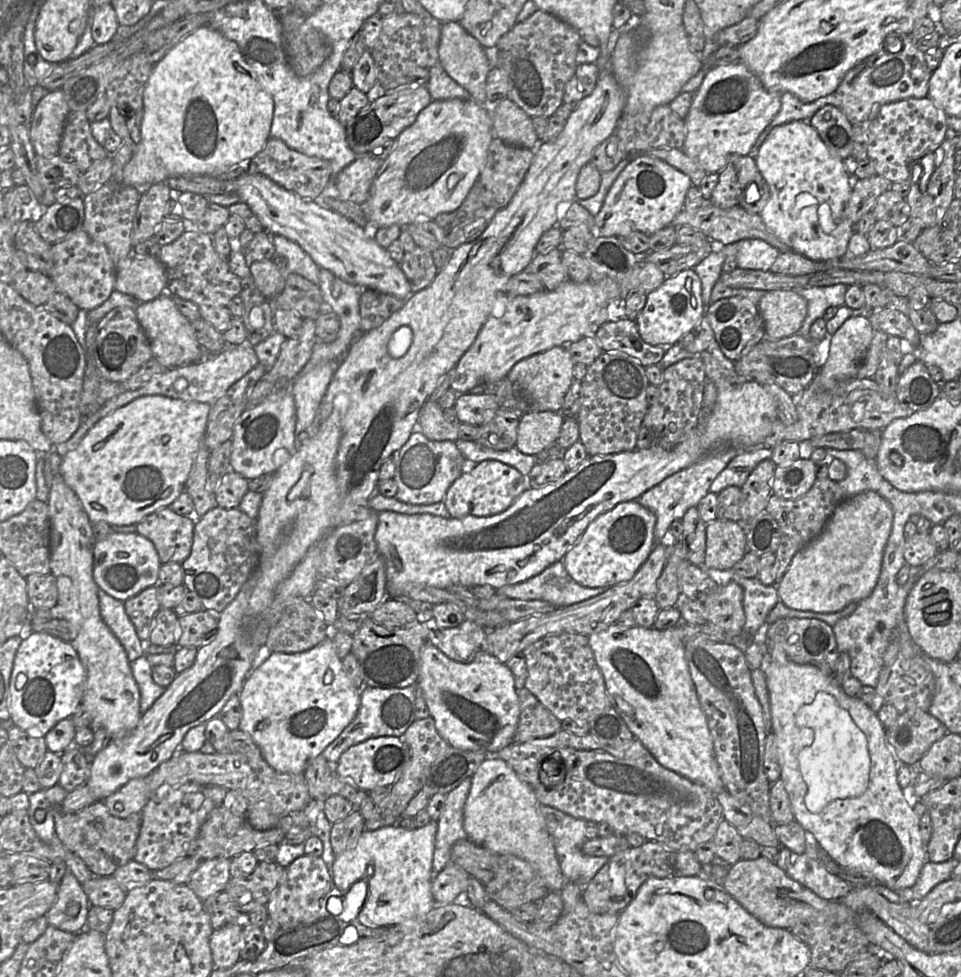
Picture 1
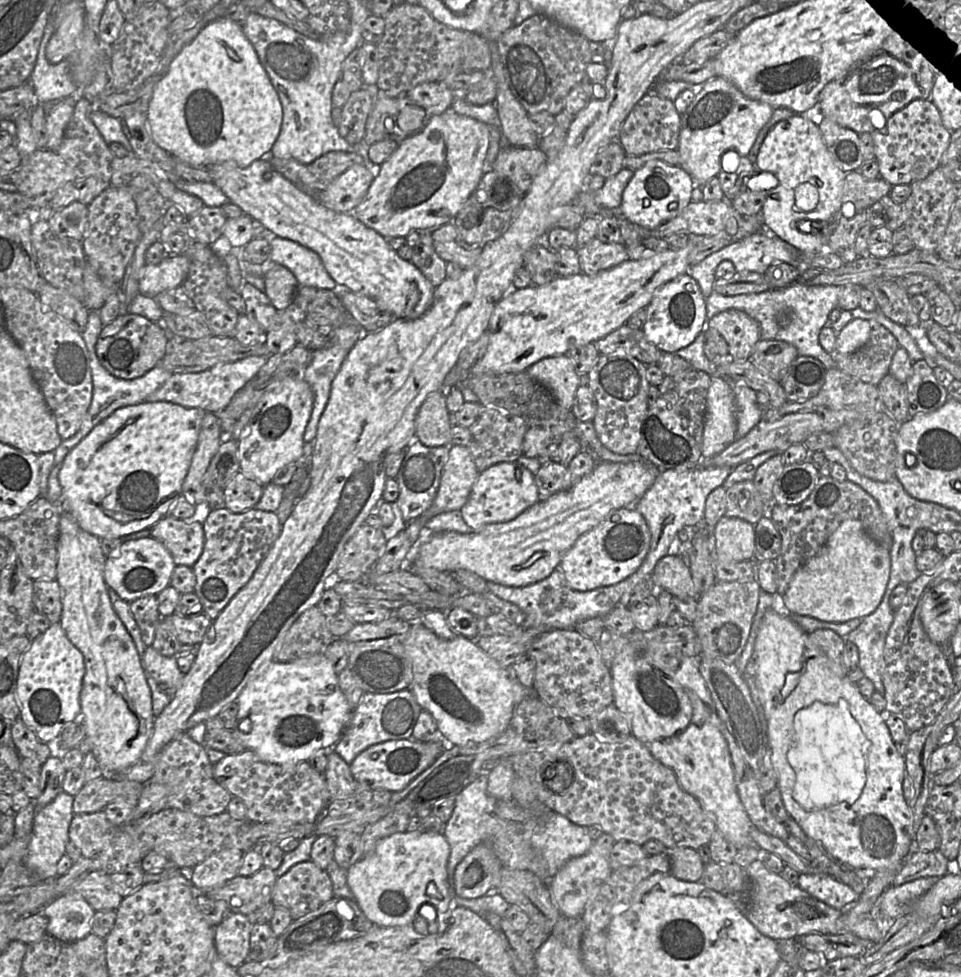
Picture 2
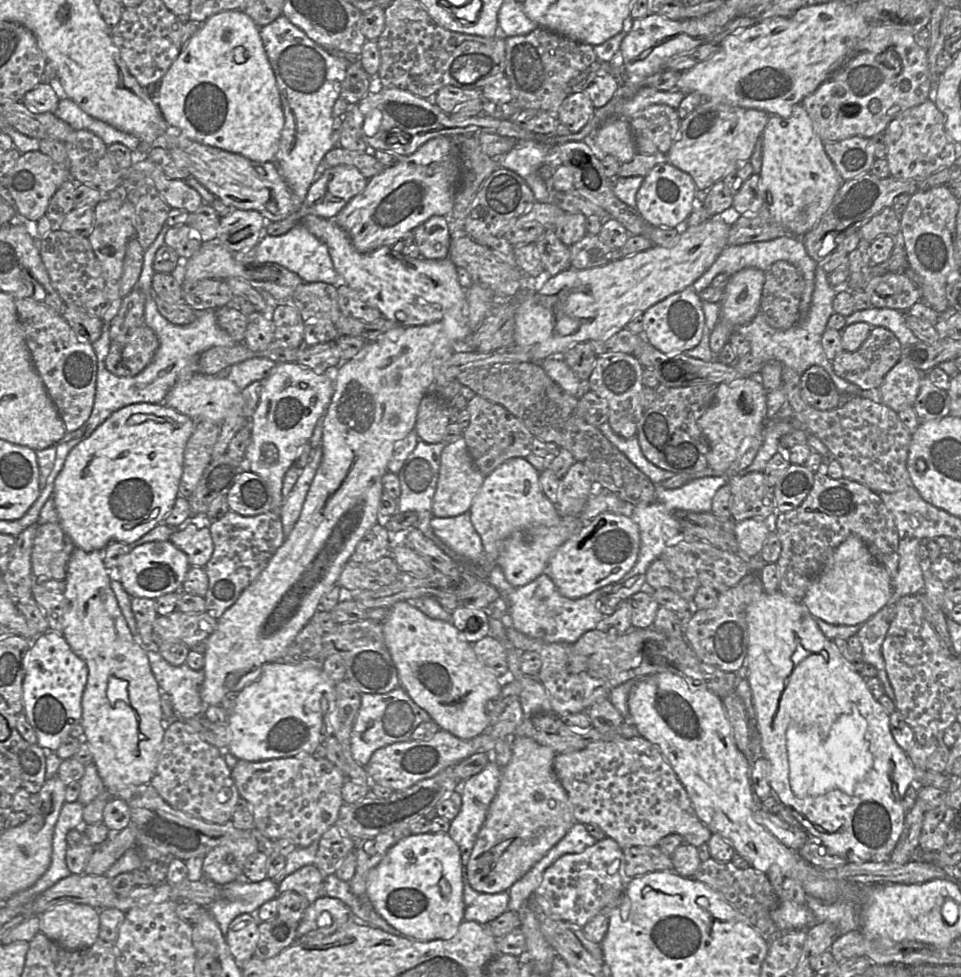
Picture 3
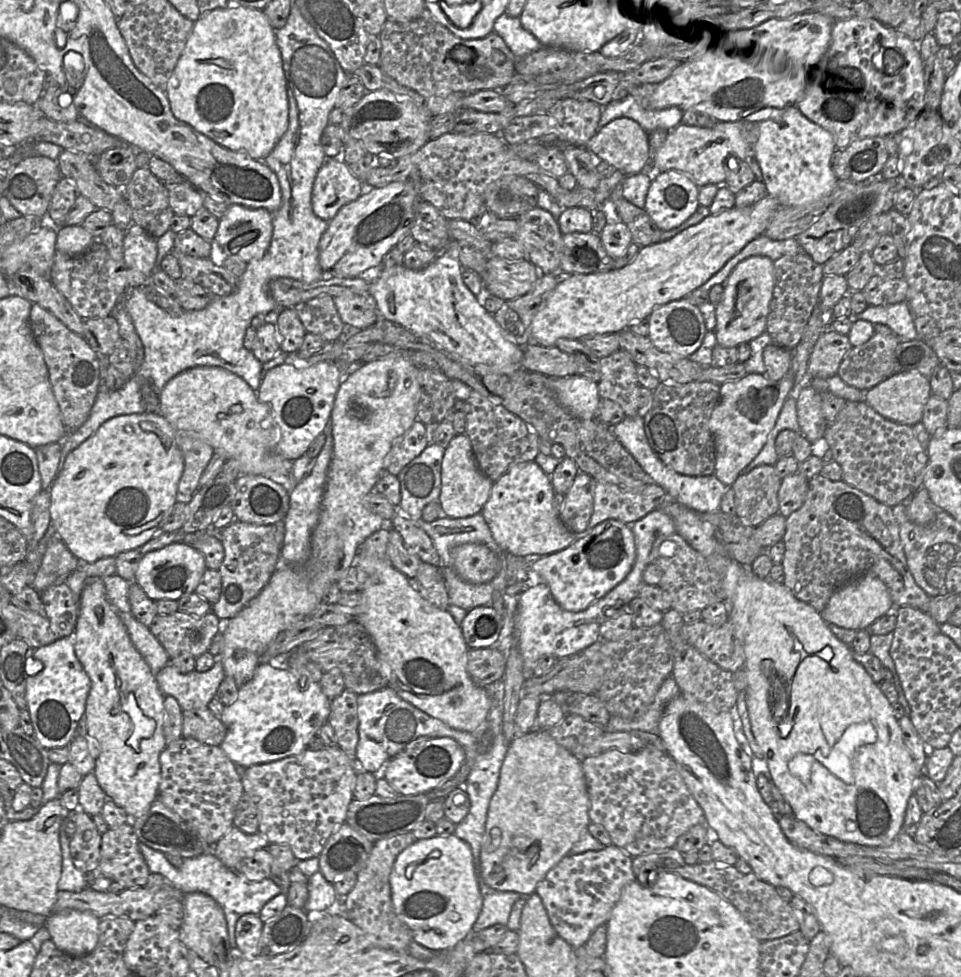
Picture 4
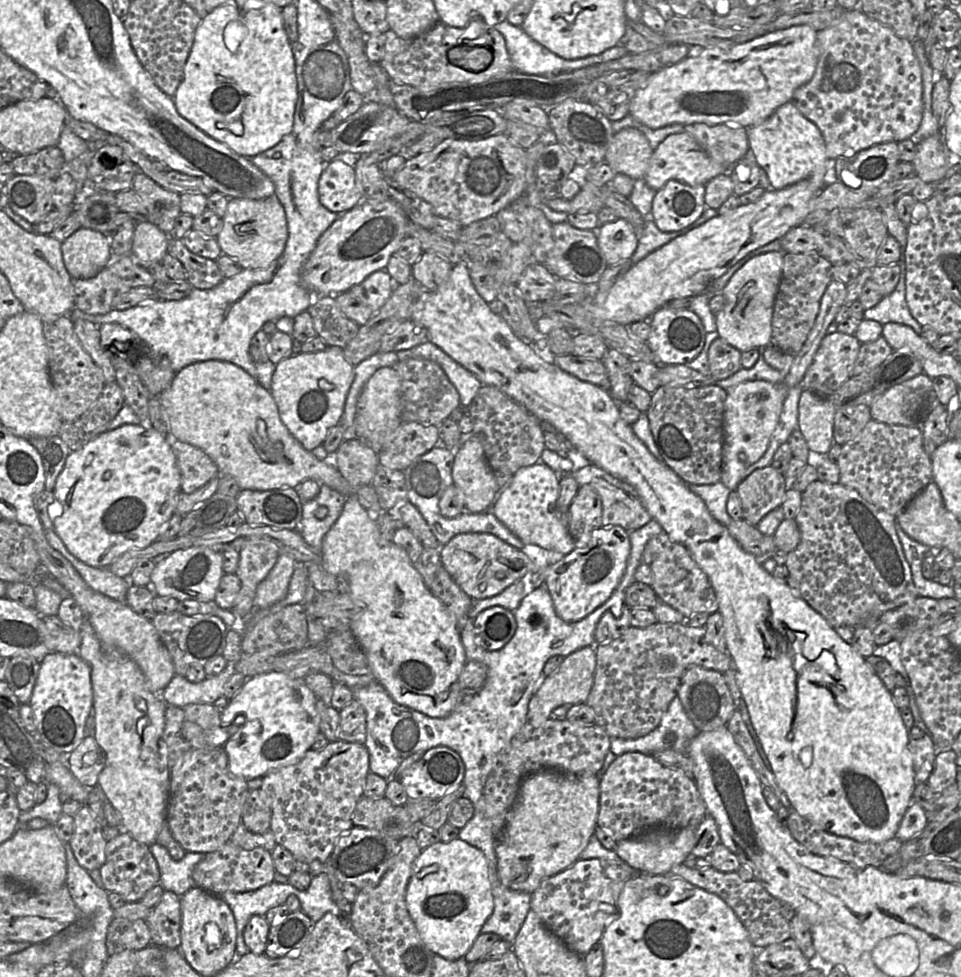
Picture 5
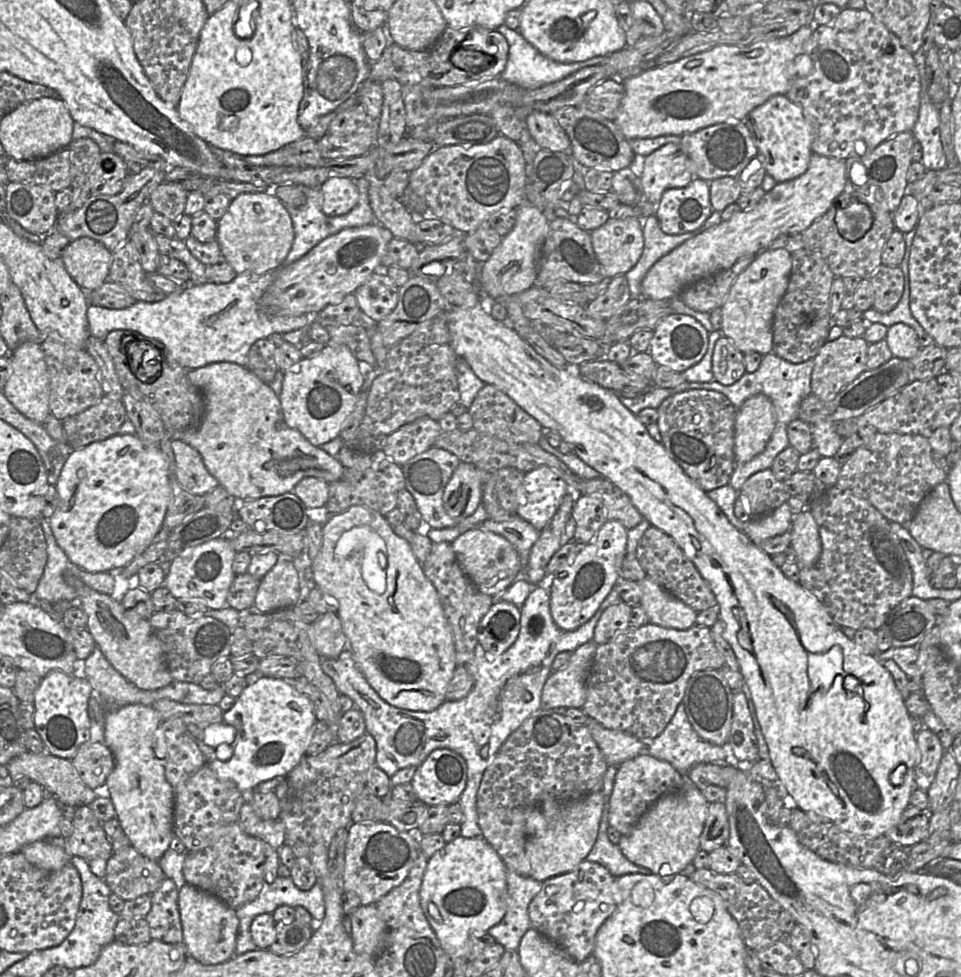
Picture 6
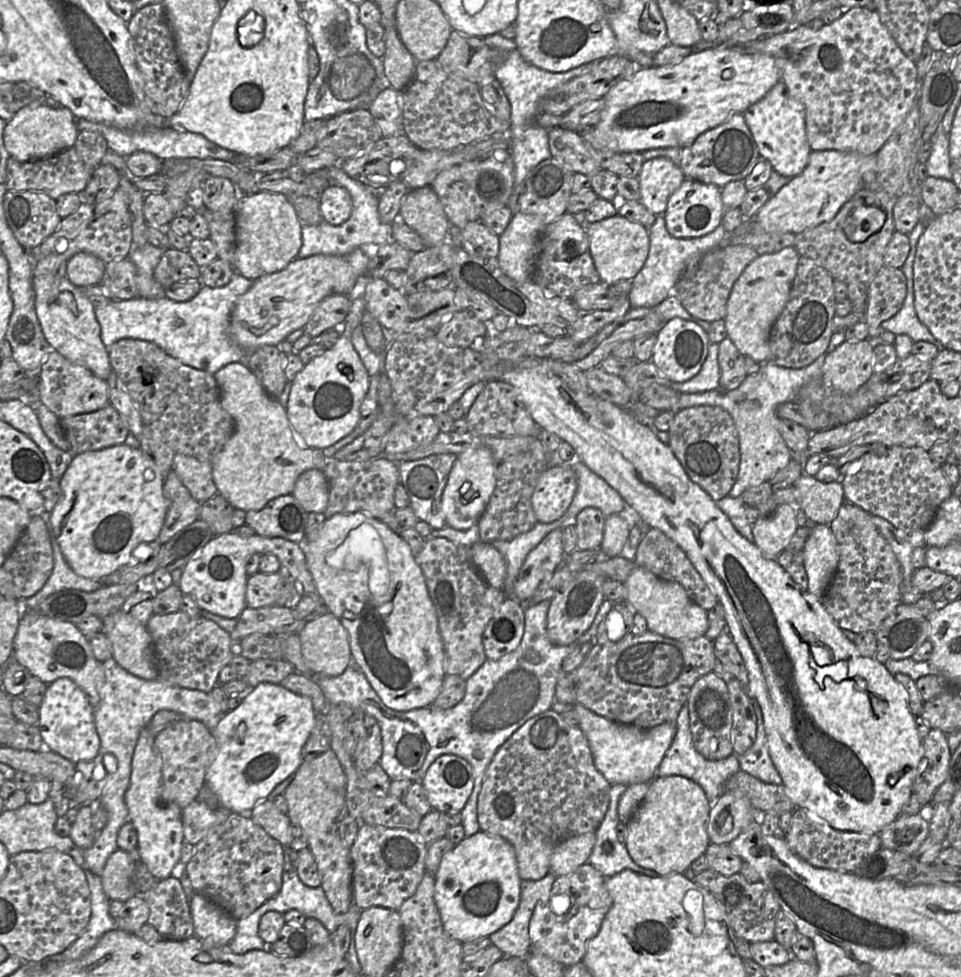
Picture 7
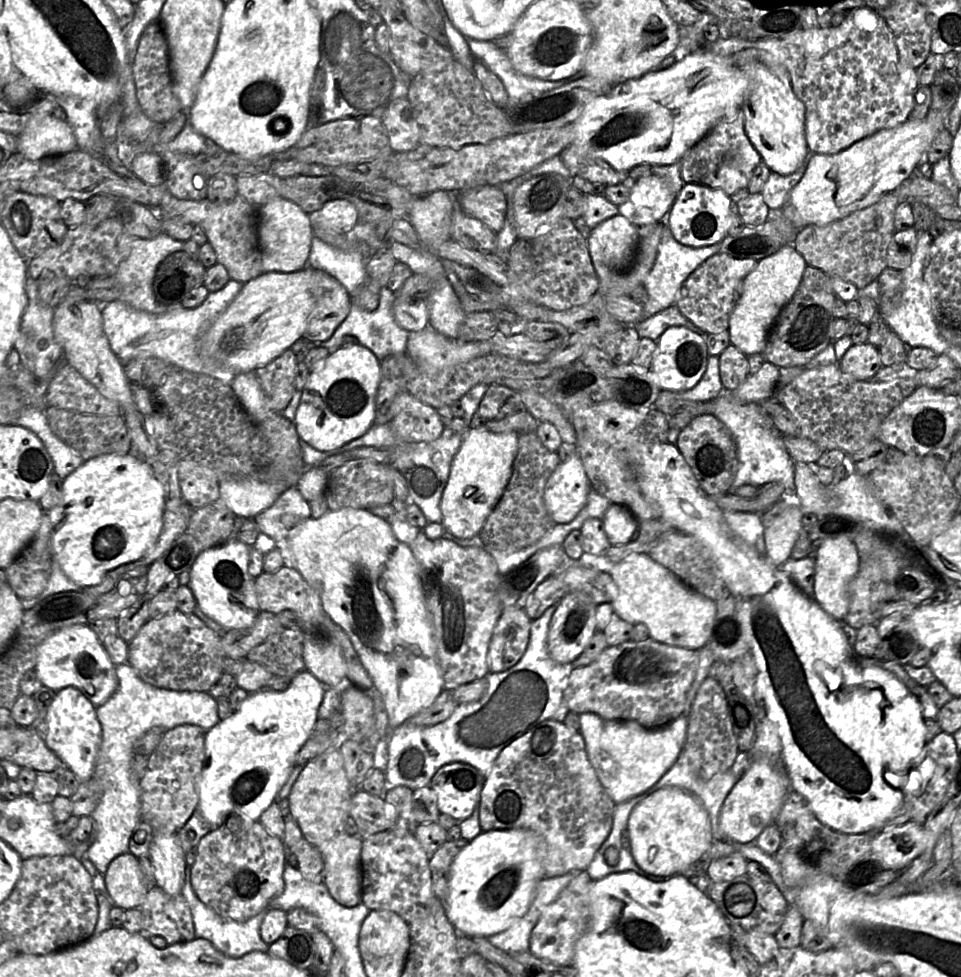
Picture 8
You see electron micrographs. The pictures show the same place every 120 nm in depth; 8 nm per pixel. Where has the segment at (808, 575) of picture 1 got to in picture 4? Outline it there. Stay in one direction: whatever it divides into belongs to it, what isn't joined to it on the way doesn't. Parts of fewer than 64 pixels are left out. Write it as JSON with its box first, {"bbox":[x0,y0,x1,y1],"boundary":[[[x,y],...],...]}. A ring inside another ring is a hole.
{"bbox":[820,576,893,631],"boundary":[[[863,576],[836,590],[820,614],[827,624],[832,623],[842,628],[860,631],[868,629],[893,606],[886,585],[875,576]]]}

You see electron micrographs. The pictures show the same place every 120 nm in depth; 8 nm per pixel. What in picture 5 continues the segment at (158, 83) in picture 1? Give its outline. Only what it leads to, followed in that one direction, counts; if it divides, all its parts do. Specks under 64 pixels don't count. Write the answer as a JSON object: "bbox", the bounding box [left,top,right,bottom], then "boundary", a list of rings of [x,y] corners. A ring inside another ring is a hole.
{"bbox":[173,3,298,156],"boundary":[[[228,3],[216,7],[211,12],[201,17],[201,22],[196,29],[193,44],[184,66],[184,74],[180,85],[173,97],[177,112],[213,139],[224,143],[234,152],[244,156],[256,156],[276,144],[291,132],[294,123],[295,107],[298,99],[297,77],[295,72],[295,58],[286,31],[284,29],[282,8],[268,3],[261,8],[243,11],[236,3]]]}

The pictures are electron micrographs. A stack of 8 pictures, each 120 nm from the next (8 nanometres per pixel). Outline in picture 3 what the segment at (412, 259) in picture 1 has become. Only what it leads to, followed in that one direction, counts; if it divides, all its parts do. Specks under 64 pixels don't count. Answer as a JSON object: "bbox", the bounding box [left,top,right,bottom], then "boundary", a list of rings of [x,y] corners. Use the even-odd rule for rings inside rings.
{"bbox":[413,216,451,260],"boundary":[[[431,216],[417,226],[413,232],[421,258],[441,260],[448,257],[451,241],[448,228],[448,216]]]}

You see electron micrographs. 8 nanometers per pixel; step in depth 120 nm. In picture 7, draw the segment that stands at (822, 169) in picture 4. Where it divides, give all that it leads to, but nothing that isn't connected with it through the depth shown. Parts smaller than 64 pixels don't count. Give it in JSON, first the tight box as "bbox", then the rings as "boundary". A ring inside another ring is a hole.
{"bbox":[743,80,812,178],"boundary":[[[780,80],[761,100],[743,112],[745,122],[761,157],[767,159],[778,174],[794,178],[806,167],[812,151],[806,134],[805,107]]]}

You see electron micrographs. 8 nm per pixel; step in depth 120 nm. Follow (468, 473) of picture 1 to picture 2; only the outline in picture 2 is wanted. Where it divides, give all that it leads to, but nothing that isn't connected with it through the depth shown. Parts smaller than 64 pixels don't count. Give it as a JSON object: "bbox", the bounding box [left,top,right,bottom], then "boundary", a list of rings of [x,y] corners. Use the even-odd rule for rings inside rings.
{"bbox":[460,461,539,531],"boundary":[[[517,461],[501,462],[479,473],[460,513],[473,531],[480,531],[488,524],[504,523],[515,519],[539,501],[534,475]]]}

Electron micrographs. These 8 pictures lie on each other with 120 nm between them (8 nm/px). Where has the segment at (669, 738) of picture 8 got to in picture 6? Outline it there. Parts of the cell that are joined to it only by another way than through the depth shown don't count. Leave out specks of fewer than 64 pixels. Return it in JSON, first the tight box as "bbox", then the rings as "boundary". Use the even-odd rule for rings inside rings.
{"bbox":[586,718,647,766],"boundary":[[[589,718],[586,726],[602,752],[608,766],[619,766],[638,755],[647,754],[647,742],[631,734],[610,730]]]}

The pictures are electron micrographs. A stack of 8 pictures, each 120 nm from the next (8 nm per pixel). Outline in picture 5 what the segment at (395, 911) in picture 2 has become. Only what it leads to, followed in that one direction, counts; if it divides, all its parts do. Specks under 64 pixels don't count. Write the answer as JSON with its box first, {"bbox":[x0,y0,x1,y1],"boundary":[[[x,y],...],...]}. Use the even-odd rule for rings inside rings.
{"bbox":[406,838,494,960],"boundary":[[[460,838],[440,841],[423,849],[413,863],[406,905],[430,950],[449,960],[465,956],[494,909],[484,853]]]}

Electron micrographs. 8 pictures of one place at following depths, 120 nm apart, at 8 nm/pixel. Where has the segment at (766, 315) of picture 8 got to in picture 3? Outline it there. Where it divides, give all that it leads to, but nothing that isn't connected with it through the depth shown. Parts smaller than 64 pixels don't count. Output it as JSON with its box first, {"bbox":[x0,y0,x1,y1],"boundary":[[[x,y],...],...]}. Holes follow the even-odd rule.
{"bbox":[710,268,765,354],"boundary":[[[744,268],[730,277],[720,302],[718,323],[710,335],[710,349],[719,354],[732,333],[751,322],[761,307],[765,272]]]}

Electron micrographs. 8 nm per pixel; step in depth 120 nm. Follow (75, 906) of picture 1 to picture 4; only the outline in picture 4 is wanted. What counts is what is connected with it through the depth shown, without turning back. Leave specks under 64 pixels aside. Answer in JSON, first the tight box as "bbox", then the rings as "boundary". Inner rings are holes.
{"bbox":[43,909,100,956],"boundary":[[[71,909],[50,913],[43,926],[59,950],[81,956],[99,944],[99,924],[100,918],[92,912]]]}

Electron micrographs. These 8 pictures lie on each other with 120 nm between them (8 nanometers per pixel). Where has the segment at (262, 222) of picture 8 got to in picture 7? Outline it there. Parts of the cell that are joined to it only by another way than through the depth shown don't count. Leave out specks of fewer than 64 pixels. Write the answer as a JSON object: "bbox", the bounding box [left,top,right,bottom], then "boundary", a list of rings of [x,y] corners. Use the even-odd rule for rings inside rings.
{"bbox":[233,191,302,281],"boundary":[[[260,191],[253,194],[239,192],[239,195],[240,198],[234,208],[236,247],[233,268],[235,273],[255,281],[265,275],[283,270],[297,258],[302,246],[302,223],[294,206],[284,194]]]}

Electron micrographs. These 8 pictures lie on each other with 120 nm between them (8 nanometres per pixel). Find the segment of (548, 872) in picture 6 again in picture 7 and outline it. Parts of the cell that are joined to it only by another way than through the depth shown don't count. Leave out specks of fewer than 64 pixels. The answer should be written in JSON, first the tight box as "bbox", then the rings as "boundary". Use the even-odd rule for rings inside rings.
{"bbox":[549,831,596,877],"boundary":[[[592,831],[559,842],[552,853],[549,872],[559,877],[575,871],[588,862],[595,841],[596,831]]]}

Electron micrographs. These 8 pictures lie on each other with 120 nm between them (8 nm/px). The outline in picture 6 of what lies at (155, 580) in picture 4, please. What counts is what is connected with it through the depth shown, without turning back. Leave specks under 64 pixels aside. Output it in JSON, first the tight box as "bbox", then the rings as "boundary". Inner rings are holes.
{"bbox":[162,537,236,610],"boundary":[[[224,537],[187,549],[171,562],[162,587],[166,587],[176,599],[201,601],[210,610],[230,607],[227,595],[236,576],[232,569],[236,553],[229,540]]]}

